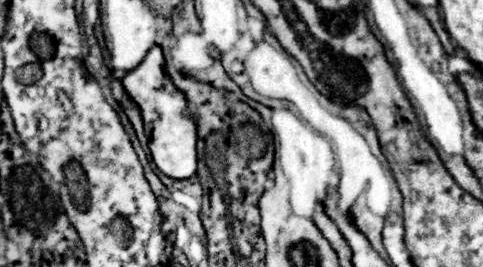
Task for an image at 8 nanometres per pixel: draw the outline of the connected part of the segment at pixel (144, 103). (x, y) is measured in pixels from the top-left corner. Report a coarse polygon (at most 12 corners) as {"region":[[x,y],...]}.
{"region":[[152,47],[122,83],[156,167],[196,173],[198,125]]}

